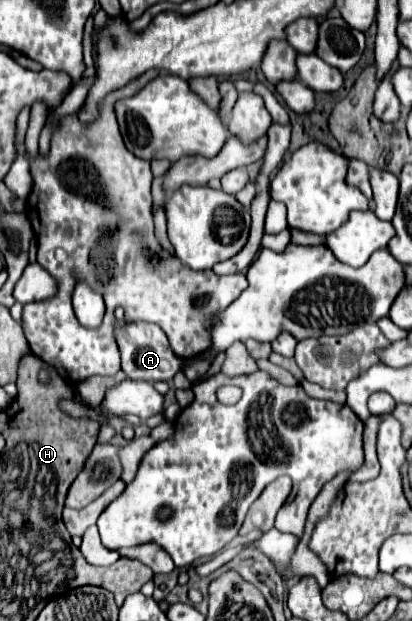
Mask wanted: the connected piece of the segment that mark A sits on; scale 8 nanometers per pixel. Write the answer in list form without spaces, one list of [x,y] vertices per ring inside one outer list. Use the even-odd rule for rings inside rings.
[[[124,321],[122,325],[116,327],[114,335],[122,357],[122,371],[126,373],[128,379],[148,381],[148,383],[172,381],[174,375],[180,371],[182,359],[172,353],[168,339],[158,325],[146,323],[146,321]]]

